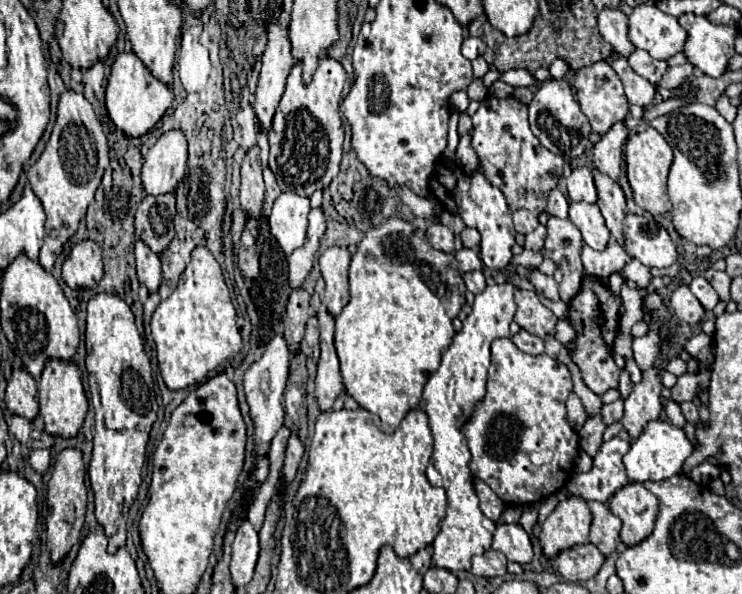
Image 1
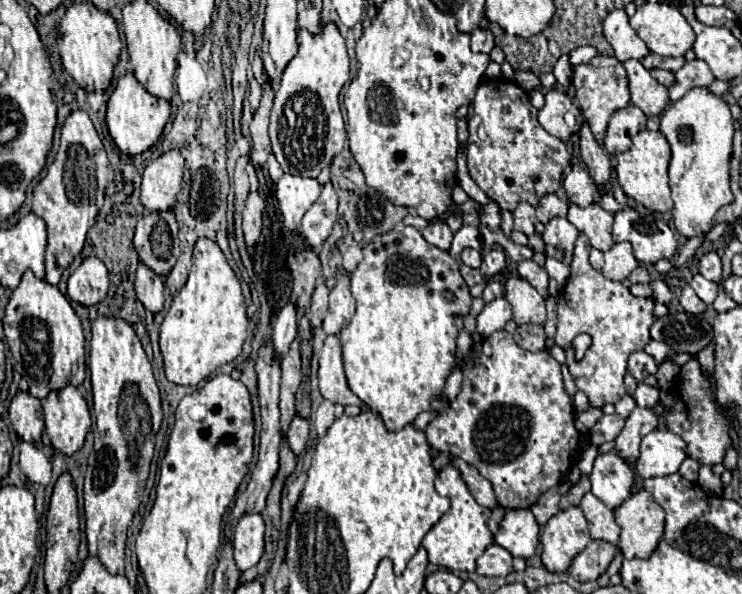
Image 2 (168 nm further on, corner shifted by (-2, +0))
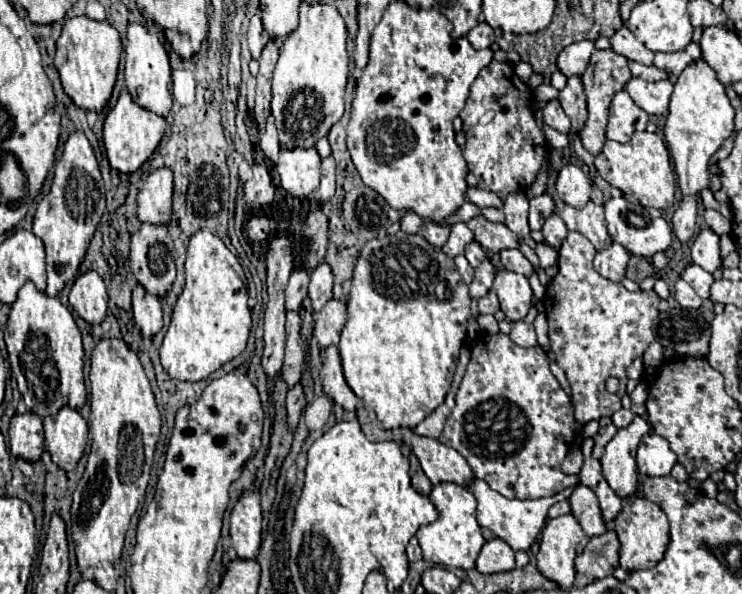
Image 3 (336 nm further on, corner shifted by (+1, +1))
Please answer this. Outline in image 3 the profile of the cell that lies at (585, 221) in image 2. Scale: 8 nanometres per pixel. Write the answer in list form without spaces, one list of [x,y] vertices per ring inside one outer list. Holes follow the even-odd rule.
[[[589,201],[583,209],[565,205],[561,217],[569,231],[577,231],[585,235],[595,245],[595,249],[607,249],[613,243],[607,233],[607,221],[603,215],[603,207],[595,205],[593,201]]]

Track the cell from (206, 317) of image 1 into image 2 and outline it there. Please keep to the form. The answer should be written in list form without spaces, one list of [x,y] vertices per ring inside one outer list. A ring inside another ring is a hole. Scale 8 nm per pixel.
[[[200,238],[194,246],[188,282],[174,296],[160,326],[160,350],[166,378],[182,386],[200,384],[216,368],[232,362],[242,352],[246,328],[246,306],[234,270],[228,266],[218,244],[208,238]]]

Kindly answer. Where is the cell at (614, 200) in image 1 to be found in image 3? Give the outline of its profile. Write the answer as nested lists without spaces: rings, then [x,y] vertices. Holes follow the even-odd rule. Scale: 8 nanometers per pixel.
[[[579,75],[569,77],[565,89],[559,91],[559,101],[567,117],[571,119],[571,131],[579,133],[587,119],[587,101],[583,93],[583,81]]]

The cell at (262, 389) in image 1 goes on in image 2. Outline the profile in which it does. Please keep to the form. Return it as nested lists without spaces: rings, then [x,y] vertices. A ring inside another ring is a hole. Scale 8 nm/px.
[[[290,302],[276,316],[276,326],[272,332],[272,346],[278,360],[282,360],[288,354],[294,336],[296,336],[296,308]]]

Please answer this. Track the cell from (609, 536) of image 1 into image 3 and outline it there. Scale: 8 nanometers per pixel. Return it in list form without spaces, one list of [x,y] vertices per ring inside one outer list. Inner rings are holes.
[[[577,485],[569,497],[569,505],[571,505],[571,513],[573,517],[579,521],[579,525],[583,527],[583,531],[593,537],[593,535],[601,535],[603,531],[607,531],[603,517],[601,517],[601,509],[599,509],[599,501],[593,493],[593,489],[585,487],[585,485]]]

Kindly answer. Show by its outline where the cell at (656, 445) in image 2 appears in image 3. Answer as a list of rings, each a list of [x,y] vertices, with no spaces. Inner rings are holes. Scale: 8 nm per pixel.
[[[647,433],[641,439],[635,459],[637,459],[639,473],[647,477],[669,475],[673,465],[677,463],[677,455],[669,449],[669,443],[655,433]]]

